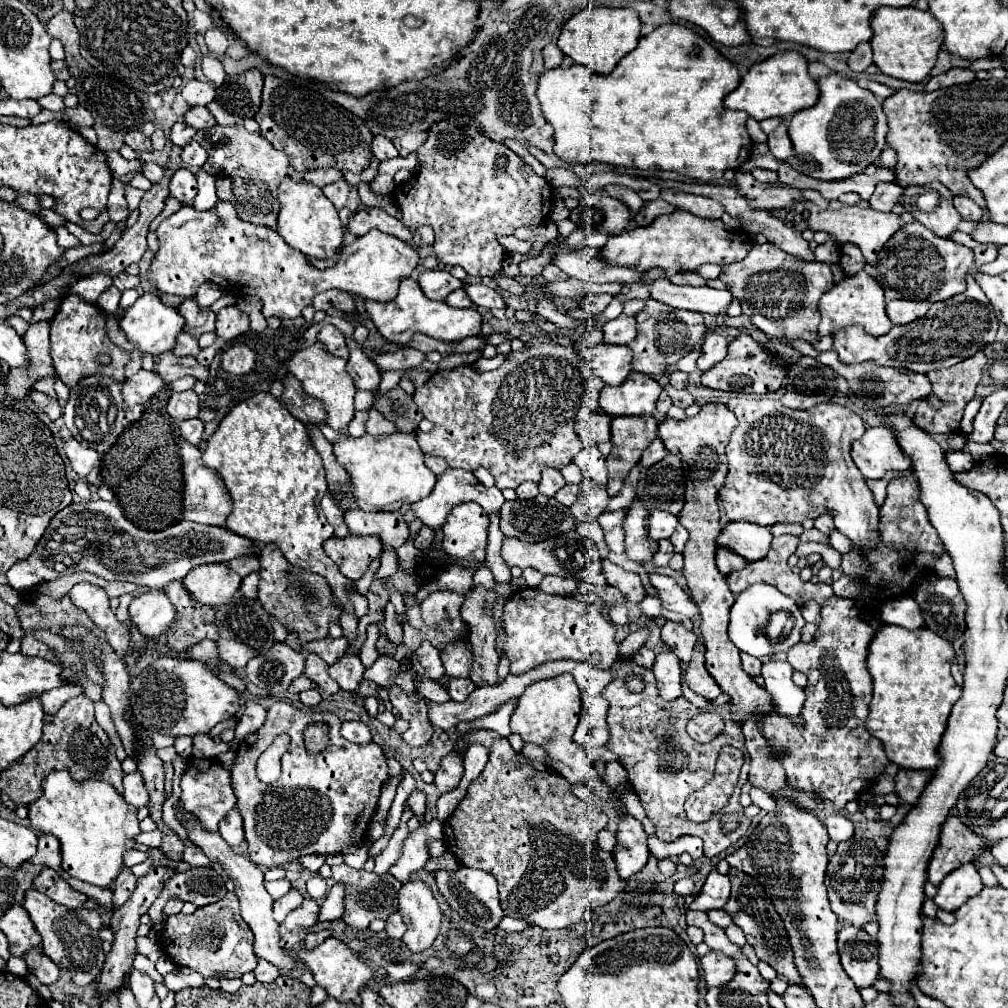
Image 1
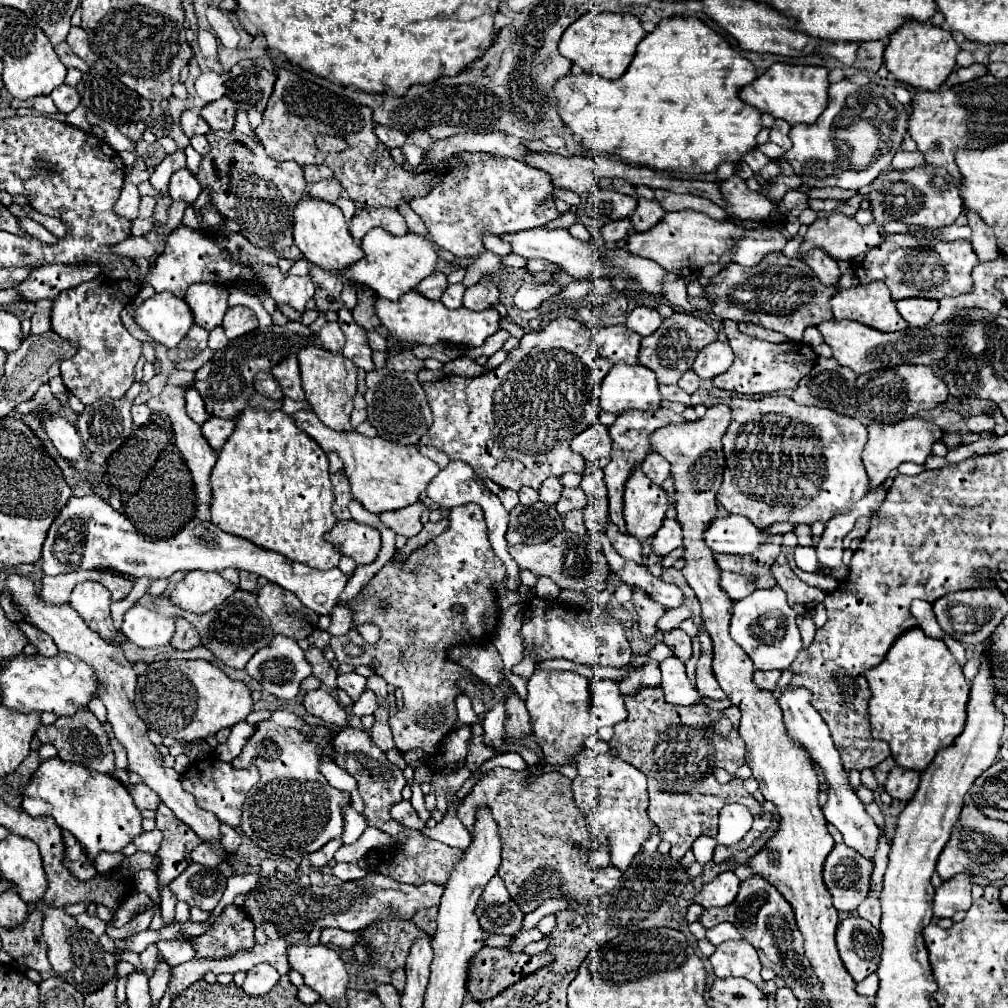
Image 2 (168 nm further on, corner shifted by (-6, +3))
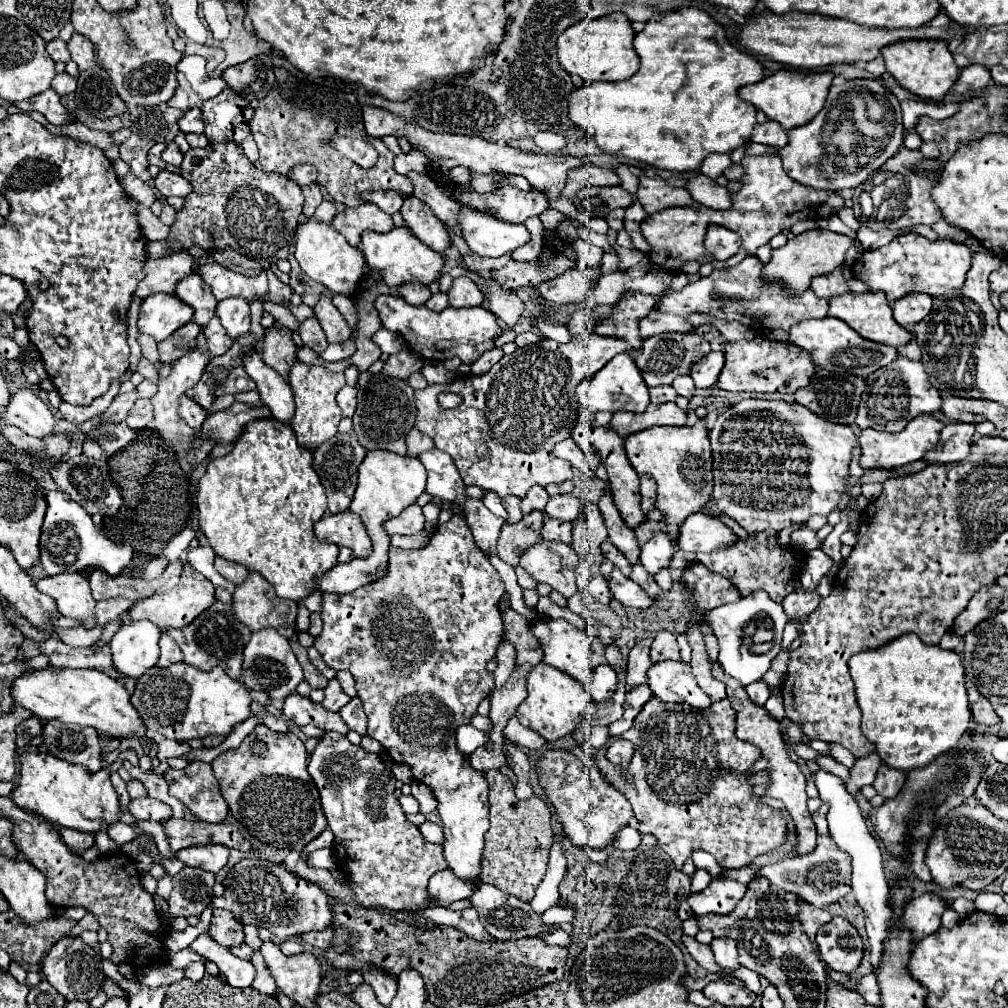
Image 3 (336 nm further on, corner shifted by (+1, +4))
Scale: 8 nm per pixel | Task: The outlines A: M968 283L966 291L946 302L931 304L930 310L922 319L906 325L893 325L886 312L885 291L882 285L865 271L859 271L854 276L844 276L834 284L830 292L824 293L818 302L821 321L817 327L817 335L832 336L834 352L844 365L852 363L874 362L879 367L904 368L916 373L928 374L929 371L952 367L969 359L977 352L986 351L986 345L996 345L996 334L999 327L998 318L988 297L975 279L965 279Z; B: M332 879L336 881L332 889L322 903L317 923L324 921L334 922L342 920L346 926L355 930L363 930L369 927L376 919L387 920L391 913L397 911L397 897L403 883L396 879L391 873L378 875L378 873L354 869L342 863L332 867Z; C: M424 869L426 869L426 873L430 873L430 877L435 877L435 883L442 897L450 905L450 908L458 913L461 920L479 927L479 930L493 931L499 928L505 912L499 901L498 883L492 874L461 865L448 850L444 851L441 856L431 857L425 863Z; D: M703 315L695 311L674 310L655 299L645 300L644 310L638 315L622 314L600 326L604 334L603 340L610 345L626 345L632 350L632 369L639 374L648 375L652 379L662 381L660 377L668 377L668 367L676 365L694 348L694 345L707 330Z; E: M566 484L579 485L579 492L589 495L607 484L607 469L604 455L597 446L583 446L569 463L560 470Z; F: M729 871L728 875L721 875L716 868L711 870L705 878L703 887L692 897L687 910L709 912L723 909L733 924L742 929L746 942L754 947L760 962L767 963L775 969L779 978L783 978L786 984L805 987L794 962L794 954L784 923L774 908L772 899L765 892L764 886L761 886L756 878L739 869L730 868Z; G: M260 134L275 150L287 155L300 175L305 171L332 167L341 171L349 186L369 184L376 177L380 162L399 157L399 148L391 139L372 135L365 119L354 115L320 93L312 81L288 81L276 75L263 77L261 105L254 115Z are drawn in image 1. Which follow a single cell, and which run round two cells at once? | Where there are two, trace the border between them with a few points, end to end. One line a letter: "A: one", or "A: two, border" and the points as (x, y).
A: two, border (893, 326), (884, 333), (874, 335), (869, 334), (859, 324), (850, 324), (830, 335)
B: two, border (336, 883), (340, 882), (344, 888), (341, 919)
C: two, border (461, 866), (452, 871), (439, 870), (435, 876)
D: two, border (635, 316), (636, 335), (626, 345)
E: two, border (573, 461), (582, 475), (579, 484)
F: two, border (728, 875), (730, 893), (723, 908)
G: two, border (375, 136), (371, 140), (370, 148), (371, 152), (380, 161)

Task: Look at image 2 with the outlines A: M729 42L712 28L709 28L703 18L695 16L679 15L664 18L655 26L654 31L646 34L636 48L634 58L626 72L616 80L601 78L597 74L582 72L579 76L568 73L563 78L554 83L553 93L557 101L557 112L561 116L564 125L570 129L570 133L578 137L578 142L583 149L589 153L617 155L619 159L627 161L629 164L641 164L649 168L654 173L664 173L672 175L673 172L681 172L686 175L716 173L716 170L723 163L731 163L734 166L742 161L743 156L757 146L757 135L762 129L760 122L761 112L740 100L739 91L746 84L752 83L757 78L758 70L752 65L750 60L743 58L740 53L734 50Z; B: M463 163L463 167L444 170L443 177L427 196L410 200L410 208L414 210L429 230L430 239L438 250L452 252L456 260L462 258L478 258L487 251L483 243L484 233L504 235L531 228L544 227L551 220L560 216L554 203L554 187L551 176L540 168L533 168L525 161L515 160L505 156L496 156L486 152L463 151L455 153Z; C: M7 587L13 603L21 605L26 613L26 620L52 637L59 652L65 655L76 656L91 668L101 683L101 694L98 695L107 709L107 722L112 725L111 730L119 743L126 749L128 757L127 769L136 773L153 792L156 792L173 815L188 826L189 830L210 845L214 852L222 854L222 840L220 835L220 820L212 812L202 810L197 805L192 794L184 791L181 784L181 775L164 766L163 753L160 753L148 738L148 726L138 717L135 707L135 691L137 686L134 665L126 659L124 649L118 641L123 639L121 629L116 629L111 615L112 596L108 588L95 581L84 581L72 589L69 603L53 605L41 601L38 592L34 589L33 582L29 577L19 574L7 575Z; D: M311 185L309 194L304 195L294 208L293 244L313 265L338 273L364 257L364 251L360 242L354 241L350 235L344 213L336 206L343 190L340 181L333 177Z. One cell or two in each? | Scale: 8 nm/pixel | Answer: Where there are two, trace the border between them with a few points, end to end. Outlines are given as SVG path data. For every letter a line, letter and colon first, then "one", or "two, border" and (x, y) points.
A: one
B: one
C: two, border (69, 603), (92, 630), (97, 631), (105, 639), (117, 642)
D: two, border (307, 194), (321, 198), (335, 203)

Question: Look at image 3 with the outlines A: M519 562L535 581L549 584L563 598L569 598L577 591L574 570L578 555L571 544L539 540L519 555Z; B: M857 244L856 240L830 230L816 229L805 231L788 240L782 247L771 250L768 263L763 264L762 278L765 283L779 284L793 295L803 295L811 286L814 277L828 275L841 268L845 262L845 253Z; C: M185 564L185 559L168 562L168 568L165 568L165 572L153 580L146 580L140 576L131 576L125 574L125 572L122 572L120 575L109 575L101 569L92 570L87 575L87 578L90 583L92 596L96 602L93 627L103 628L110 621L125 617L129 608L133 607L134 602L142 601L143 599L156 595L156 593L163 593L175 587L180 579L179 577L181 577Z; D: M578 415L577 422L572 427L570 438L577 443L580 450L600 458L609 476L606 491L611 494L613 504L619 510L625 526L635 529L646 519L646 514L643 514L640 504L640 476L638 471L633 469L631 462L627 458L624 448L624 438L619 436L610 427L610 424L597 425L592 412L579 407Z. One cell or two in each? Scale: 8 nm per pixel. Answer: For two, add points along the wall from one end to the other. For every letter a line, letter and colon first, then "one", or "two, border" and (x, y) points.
A: one
B: one
C: two, border (95, 601), (111, 597), (126, 597), (133, 602)
D: one

